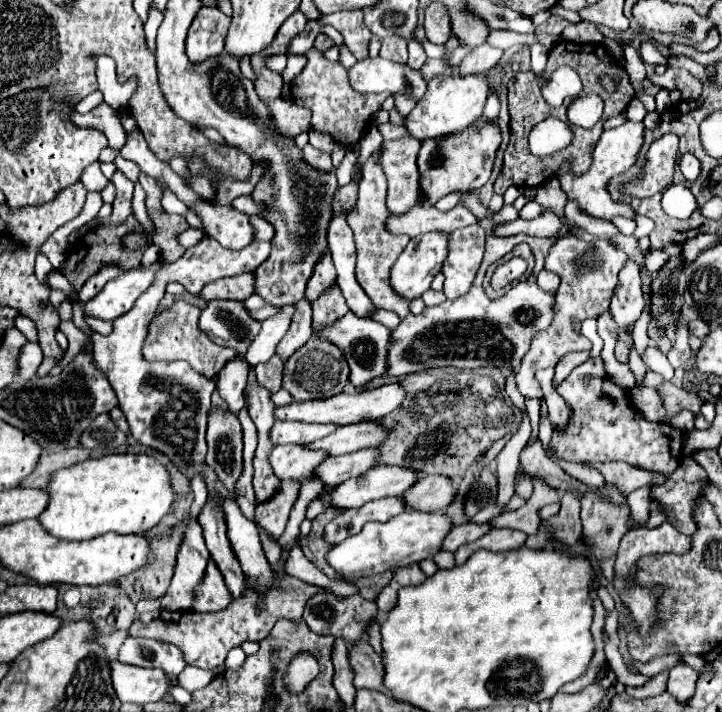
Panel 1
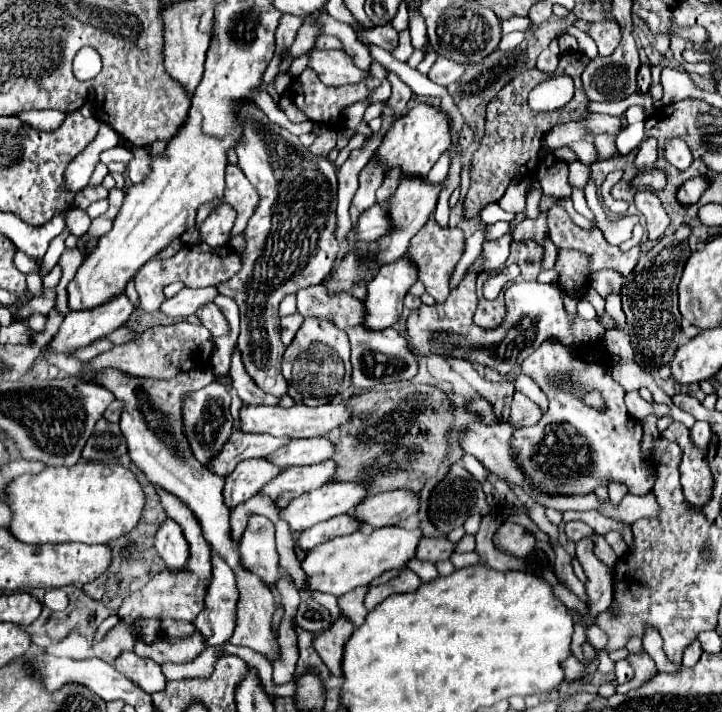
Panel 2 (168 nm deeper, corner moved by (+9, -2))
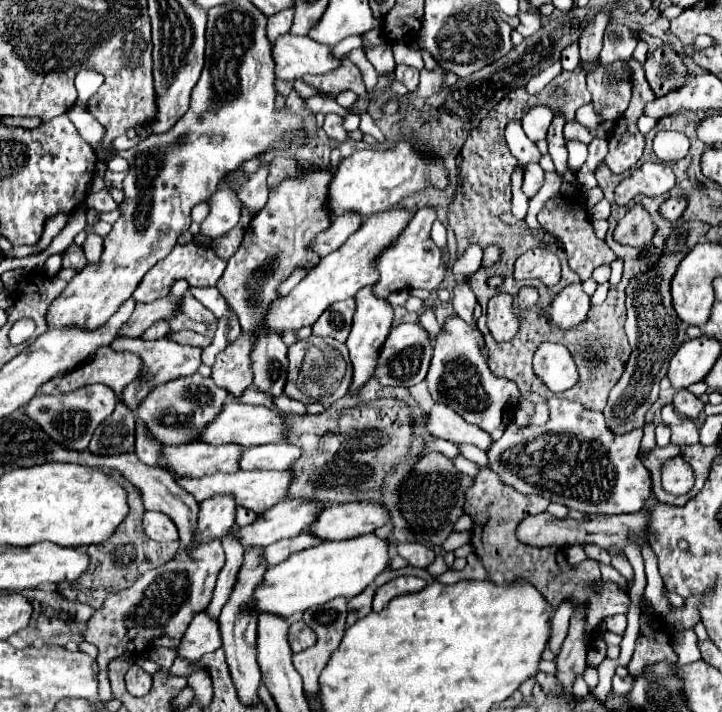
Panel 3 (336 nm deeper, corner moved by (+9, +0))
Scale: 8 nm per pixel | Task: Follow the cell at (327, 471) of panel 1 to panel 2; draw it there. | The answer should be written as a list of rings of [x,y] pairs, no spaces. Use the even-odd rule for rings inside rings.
[[[323,461],[317,465],[307,465],[307,467],[291,467],[281,471],[275,479],[271,479],[261,491],[263,495],[271,497],[277,507],[283,509],[291,499],[317,489],[319,485],[325,485],[331,481],[335,473],[335,461]]]

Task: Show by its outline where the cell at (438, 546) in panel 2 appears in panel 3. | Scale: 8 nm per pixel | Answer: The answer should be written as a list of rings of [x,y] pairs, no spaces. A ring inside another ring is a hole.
[[[403,543],[397,547],[399,555],[409,561],[413,567],[427,567],[435,559],[435,551],[423,543]]]

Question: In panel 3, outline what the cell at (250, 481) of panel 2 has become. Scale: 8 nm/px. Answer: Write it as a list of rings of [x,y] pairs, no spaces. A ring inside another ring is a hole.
[[[213,495],[201,503],[199,511],[199,527],[197,527],[197,541],[207,539],[221,539],[235,523],[235,509],[237,501],[233,495]]]

